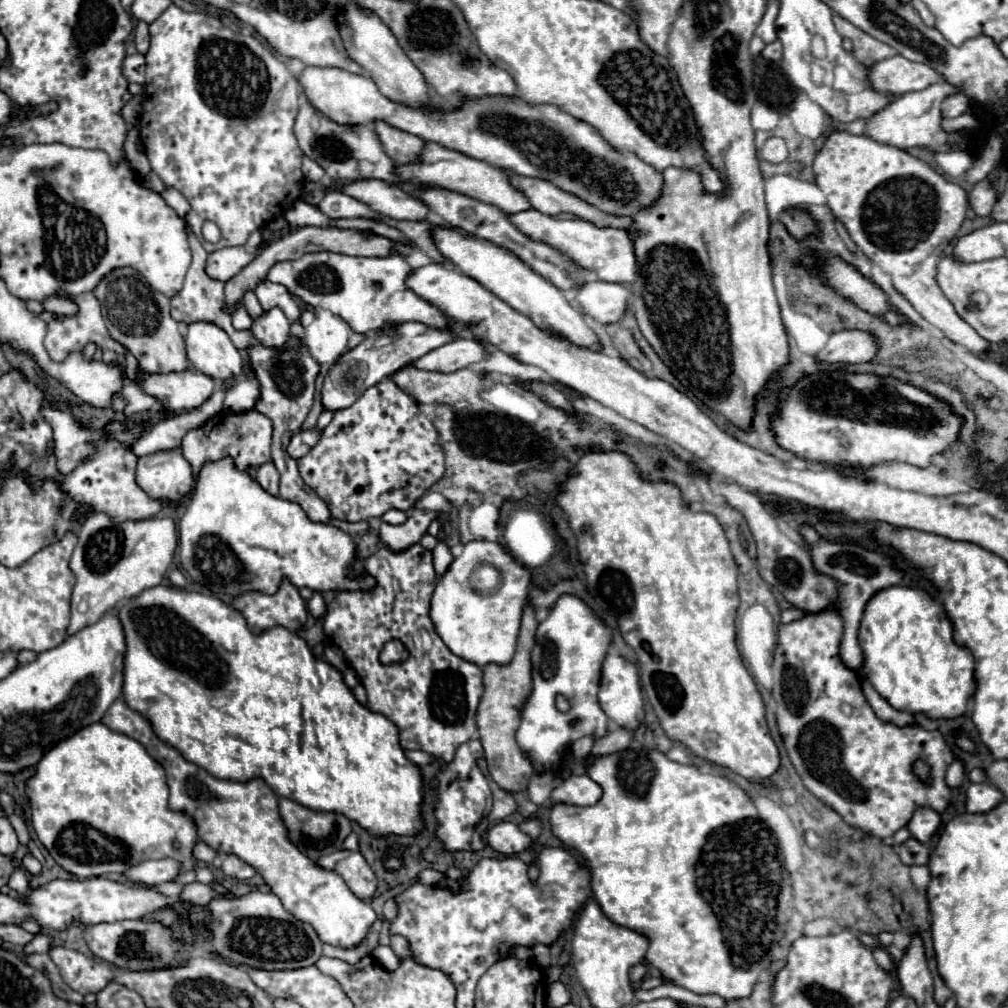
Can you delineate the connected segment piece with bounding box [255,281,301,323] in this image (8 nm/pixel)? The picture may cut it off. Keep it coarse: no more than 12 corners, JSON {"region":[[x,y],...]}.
{"region":[[261,281],[255,289],[263,311],[279,307],[291,323],[299,305],[283,285]]}

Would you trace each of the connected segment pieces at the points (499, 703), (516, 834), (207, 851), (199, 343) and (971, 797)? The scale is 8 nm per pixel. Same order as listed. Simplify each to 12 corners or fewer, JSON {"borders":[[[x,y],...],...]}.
{"borders":[[[523,611],[511,663],[483,667],[475,715],[489,775],[509,793],[535,773],[515,741],[537,629]],[[501,821],[485,831],[497,853],[515,855],[531,845],[531,837],[515,823]],[[199,841],[193,849],[195,859],[211,863],[217,851]],[[191,323],[191,365],[229,385],[243,375],[243,355],[223,329]],[[995,785],[967,789],[967,813],[989,813],[1005,797]]]}

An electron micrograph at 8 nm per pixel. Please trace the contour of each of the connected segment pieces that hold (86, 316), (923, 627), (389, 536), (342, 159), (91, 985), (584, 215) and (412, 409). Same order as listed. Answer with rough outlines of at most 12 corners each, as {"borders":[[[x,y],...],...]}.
{"borders":[[[81,293],[75,317],[53,319],[49,327],[45,349],[53,361],[81,351],[89,341],[101,349],[125,353],[107,333],[99,299]],[[889,587],[865,607],[861,675],[895,709],[957,719],[973,657],[943,605]],[[409,513],[407,523],[381,523],[379,541],[399,553],[425,535],[435,513]],[[301,95],[301,151],[329,179],[393,181],[371,123],[341,125]],[[53,945],[49,955],[63,981],[81,995],[113,979],[107,963]],[[505,171],[545,215],[573,213],[597,227],[623,227],[629,217],[601,213],[549,181]],[[393,379],[299,459],[335,519],[411,509],[439,433]]]}

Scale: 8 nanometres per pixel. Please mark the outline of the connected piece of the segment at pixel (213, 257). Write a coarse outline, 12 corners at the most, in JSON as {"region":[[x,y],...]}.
{"region":[[243,245],[209,253],[205,273],[225,283],[257,253]]}

